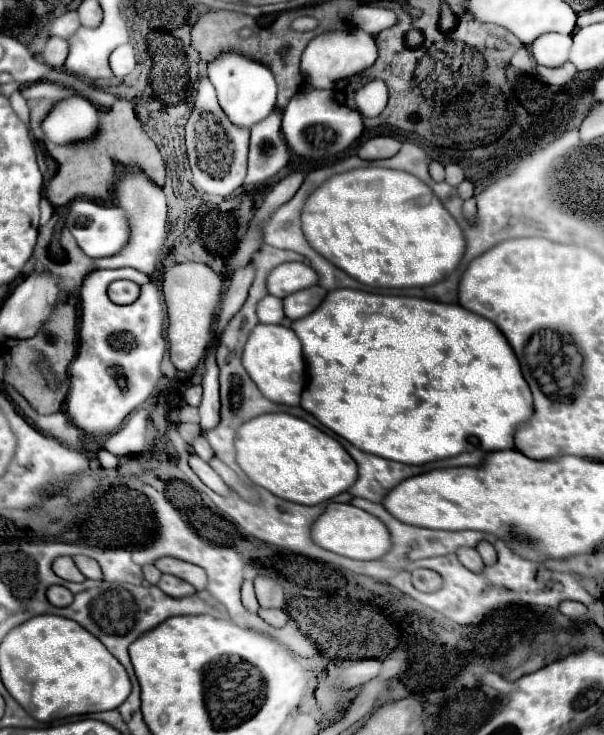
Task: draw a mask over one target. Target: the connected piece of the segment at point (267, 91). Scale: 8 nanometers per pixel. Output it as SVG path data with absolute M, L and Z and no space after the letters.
M224 51L208 63L208 77L218 91L218 101L228 119L236 125L250 129L256 121L262 121L276 107L276 81L272 71L234 51Z

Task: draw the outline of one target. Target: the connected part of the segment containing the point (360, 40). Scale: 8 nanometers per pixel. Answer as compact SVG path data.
M362 29L354 31L328 31L318 37L314 37L308 47L302 53L302 65L300 71L306 79L306 83L314 85L316 89L330 89L330 83L338 79L352 77L376 61L376 43L374 37L364 33Z

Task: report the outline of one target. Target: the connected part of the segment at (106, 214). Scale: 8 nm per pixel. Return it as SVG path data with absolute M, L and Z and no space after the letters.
M88 199L70 201L68 213L66 213L66 227L78 241L78 247L92 259L118 253L124 247L124 241L128 241L128 221L124 213L120 213L116 207L104 207Z

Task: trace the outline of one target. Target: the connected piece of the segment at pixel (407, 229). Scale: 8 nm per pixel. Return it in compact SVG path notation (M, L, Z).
M360 167L326 179L304 203L302 233L310 247L364 285L424 287L452 273L464 255L464 235L432 189L406 171Z

